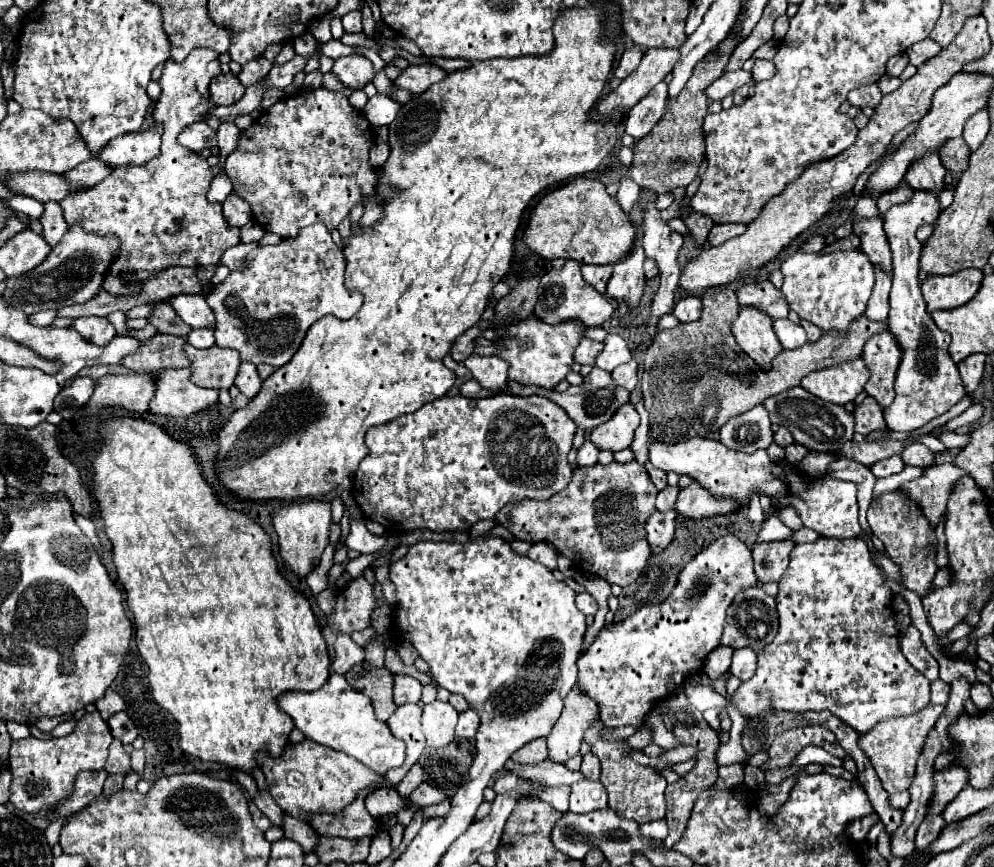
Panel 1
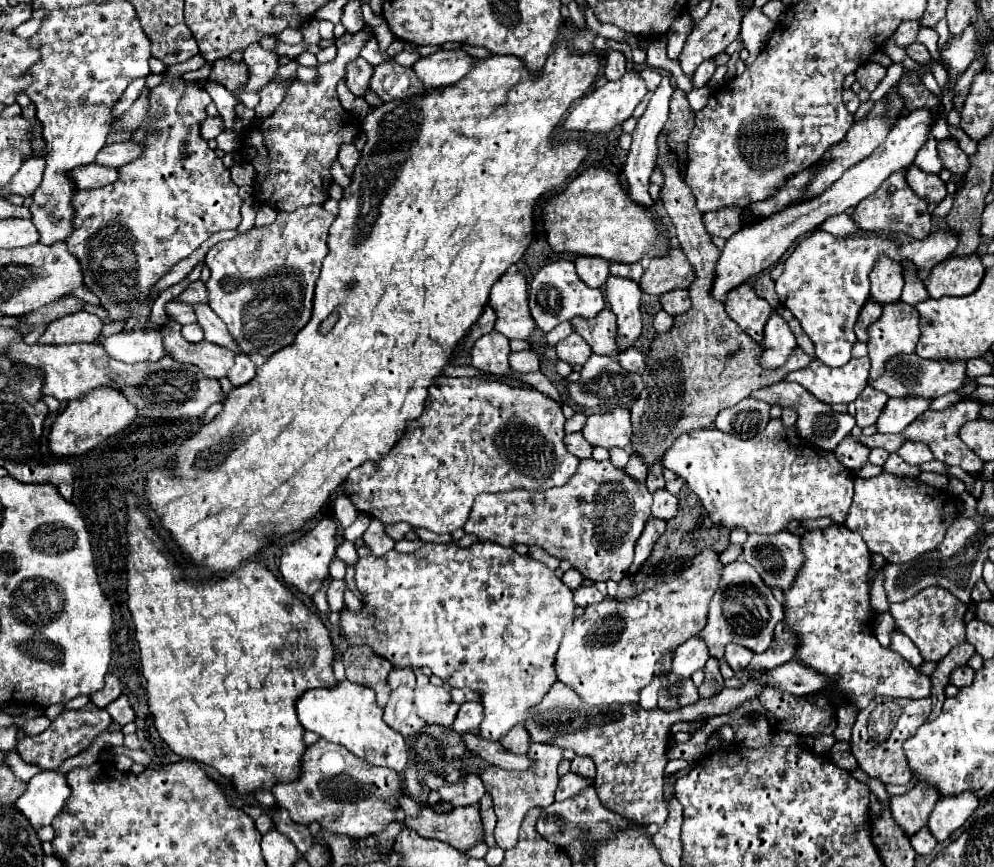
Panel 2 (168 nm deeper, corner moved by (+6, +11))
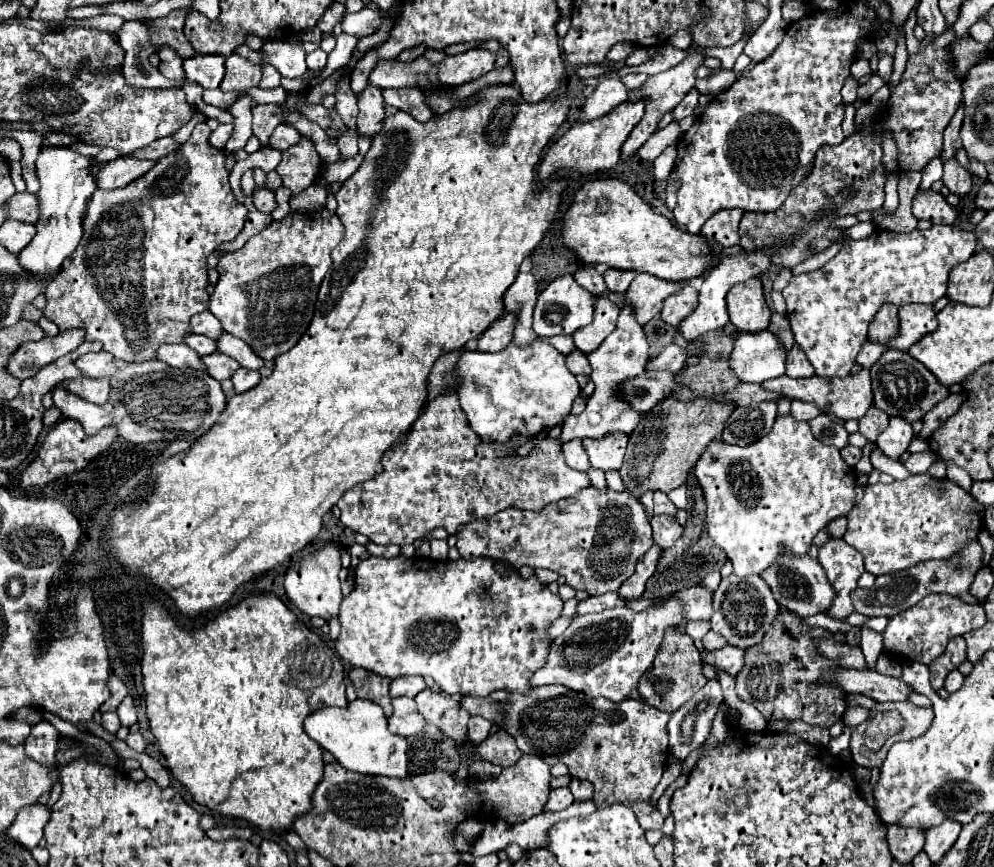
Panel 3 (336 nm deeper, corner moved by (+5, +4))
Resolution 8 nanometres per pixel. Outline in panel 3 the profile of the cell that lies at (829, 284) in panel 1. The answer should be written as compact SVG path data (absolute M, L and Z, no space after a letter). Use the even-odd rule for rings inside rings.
M932 226L928 230L912 230L908 234L898 234L890 230L876 230L864 240L846 240L840 252L824 264L820 270L810 274L800 274L790 280L782 296L788 304L788 320L794 334L794 342L804 350L806 358L814 366L814 374L820 378L844 378L856 364L856 356L866 342L866 332L876 312L884 304L906 306L910 302L934 304L946 296L950 270L966 262L976 248L976 234L962 230L960 226Z

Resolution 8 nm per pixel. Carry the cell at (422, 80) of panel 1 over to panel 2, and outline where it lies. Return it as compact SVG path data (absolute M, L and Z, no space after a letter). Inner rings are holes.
M461 49L437 51L429 57L421 57L411 69L421 79L425 89L433 89L457 83L471 69L473 61L475 59Z

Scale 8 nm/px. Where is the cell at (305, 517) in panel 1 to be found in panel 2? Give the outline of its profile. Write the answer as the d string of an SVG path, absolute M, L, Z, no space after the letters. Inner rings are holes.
M323 517L313 527L313 531L307 531L307 535L301 535L293 543L285 545L281 555L281 565L279 565L285 583L295 585L301 593L311 597L321 587L323 579L329 575L329 563L335 557L335 533L337 533L335 521L331 517Z

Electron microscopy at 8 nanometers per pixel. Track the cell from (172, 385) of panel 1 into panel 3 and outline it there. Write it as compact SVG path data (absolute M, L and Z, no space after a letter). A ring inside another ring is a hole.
M108 352L84 354L78 358L76 364L84 370L84 376L112 378L110 400L104 406L90 404L74 394L62 392L60 388L52 390L54 406L66 418L78 420L88 436L96 434L104 426L114 426L118 430L118 436L132 444L172 440L194 442L214 426L220 412L226 408L226 396L220 388L220 382L206 372L198 372L192 368L170 368L166 362L160 360L128 364L116 360Z

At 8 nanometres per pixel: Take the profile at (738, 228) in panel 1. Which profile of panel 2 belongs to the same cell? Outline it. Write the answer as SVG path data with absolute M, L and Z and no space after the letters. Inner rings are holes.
M725 207L721 211L709 211L703 215L703 225L705 225L709 235L729 239L733 233L737 233L737 229L741 229L741 225L737 225L739 213L741 213L741 209L737 209L737 207Z

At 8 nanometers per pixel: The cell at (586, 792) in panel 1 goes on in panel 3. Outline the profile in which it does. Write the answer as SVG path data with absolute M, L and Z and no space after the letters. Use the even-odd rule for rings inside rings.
M556 788L548 796L548 802L544 806L544 812L560 812L560 810L566 810L572 802L574 802L574 798L570 796L570 788Z

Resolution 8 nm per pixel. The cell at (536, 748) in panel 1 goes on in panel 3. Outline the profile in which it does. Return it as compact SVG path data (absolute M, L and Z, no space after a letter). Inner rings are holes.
M498 728L494 734L490 734L478 746L478 756L482 760L488 760L488 762L498 764L502 768L508 768L508 766L514 766L518 762L522 752L518 752L518 746L514 744L514 738L506 730Z

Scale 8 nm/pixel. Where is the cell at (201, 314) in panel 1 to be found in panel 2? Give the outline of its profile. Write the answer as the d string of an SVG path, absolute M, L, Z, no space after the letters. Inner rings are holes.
M193 303L191 305L195 315L197 315L197 323L203 327L205 331L205 339L209 339L211 343L217 343L217 345L223 345L223 347L229 347L231 351L235 353L241 353L237 349L237 345L233 345L233 339L229 337L229 331L225 329L225 323L213 313L213 309L207 305L207 303Z

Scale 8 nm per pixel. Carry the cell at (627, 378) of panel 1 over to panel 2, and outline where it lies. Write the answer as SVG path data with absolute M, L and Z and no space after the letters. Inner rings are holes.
M629 347L629 349L621 351L617 361L625 371L635 371L635 373L645 371L645 355L641 351L637 351L635 347Z

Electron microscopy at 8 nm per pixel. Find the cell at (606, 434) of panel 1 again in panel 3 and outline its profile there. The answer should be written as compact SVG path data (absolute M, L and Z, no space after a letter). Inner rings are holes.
M618 432L606 436L602 440L590 440L590 438L582 440L584 450L590 458L590 466L596 470L602 470L602 472L622 468L626 442L628 442L628 436L622 436Z

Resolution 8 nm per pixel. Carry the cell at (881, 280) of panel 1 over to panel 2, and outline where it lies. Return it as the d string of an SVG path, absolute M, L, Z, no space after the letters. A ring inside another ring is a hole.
M869 299L867 303L865 303L865 307L861 309L861 313L859 313L859 319L857 319L857 325L855 325L855 335L857 335L857 339L859 341L867 341L867 327L873 323L873 321L877 321L877 317L881 317L881 311L883 311L883 307L881 307L881 303L877 303L875 299Z

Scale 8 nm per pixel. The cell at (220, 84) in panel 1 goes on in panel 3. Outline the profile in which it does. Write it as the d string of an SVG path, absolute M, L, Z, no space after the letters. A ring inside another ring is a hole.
M232 54L226 58L226 76L220 84L220 90L246 92L248 88L252 88L252 78L254 78L254 86L258 86L262 78L262 66L250 62L248 58Z

